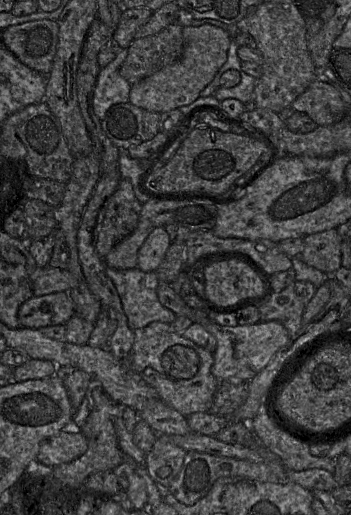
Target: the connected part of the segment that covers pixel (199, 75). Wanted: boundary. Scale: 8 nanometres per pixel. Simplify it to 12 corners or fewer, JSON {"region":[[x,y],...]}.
{"region":[[183,27],[170,65],[131,84],[129,102],[163,113],[200,97],[227,60],[231,36]]}

